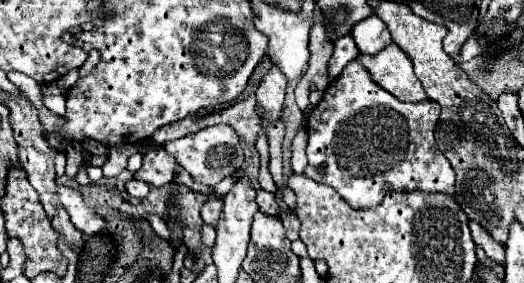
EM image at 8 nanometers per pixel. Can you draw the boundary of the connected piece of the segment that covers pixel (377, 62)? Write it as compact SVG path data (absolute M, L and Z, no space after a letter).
M389 44L373 56L361 54L357 60L365 66L365 70L369 70L377 86L391 92L401 102L421 102L427 98L421 82L413 72L413 62L397 44Z

